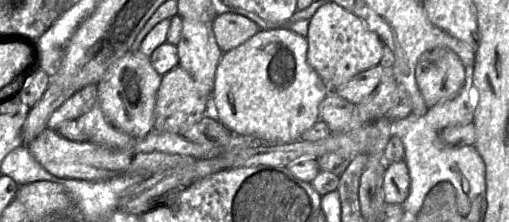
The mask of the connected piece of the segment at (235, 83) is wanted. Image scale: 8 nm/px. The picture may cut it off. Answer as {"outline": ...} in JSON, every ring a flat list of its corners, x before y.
{"outline":[[289,28,259,30,238,47,224,52,215,72,211,109,232,133,255,136,266,144,287,144,300,139,319,118,319,105,329,89,307,62,308,40]]}

